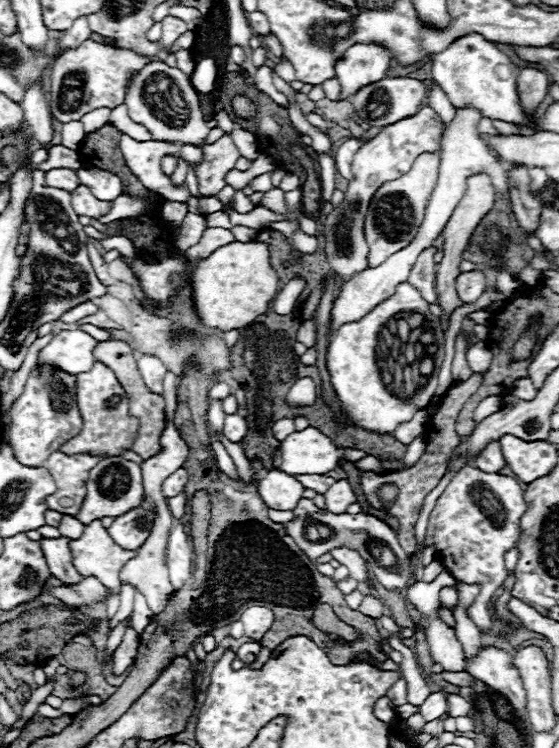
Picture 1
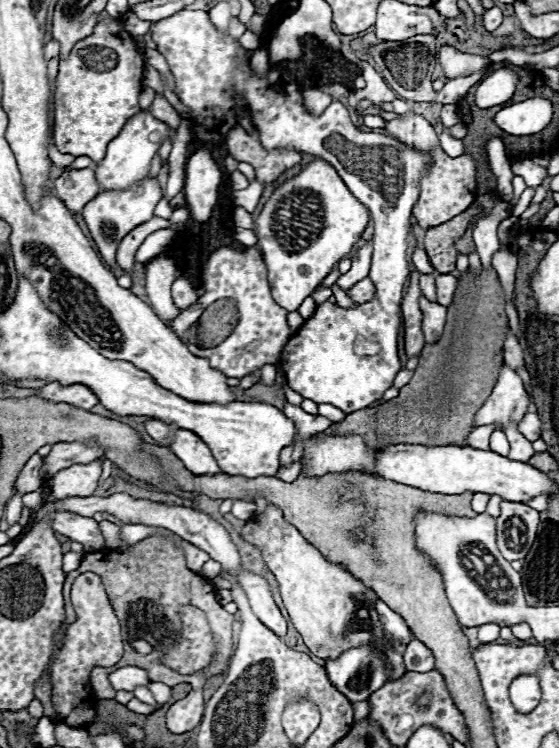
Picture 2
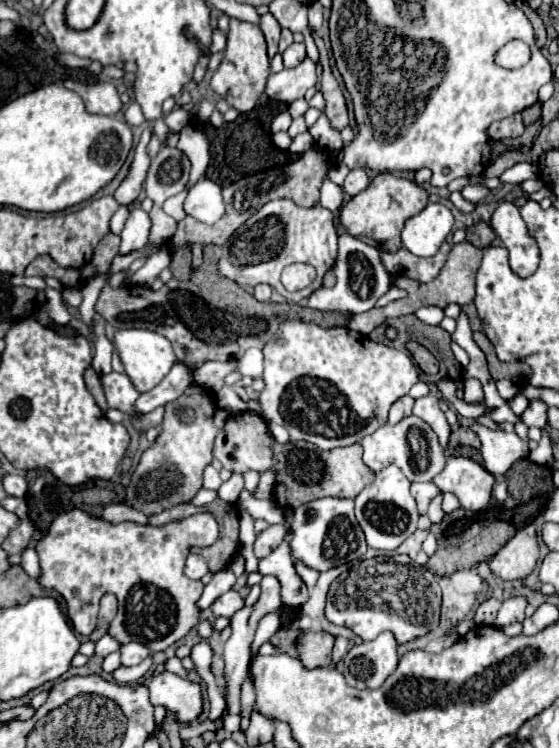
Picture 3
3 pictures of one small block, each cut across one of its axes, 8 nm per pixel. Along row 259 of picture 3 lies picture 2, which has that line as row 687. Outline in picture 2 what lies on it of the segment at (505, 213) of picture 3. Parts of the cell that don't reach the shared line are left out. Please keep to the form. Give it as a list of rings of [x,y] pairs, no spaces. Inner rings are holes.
[[[524,674],[516,676],[510,684],[510,698],[518,712],[526,714],[536,708],[540,702],[540,686],[538,686],[538,674]]]

